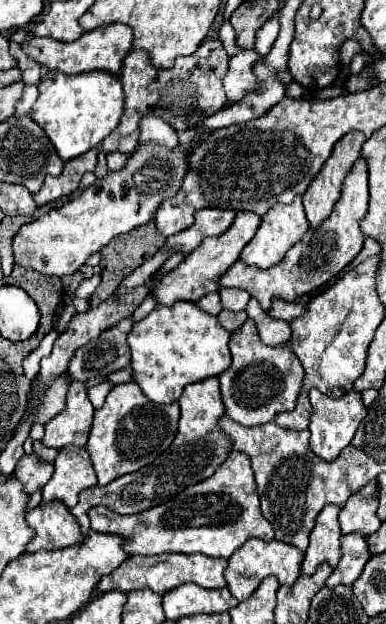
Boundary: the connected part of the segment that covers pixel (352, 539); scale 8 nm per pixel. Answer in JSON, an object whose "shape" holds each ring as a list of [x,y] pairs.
{"shape":[[[346,534],[342,536],[342,560],[326,580],[326,586],[334,588],[338,584],[352,584],[360,574],[364,564],[370,558],[370,550],[366,544],[366,536],[362,534]]]}

